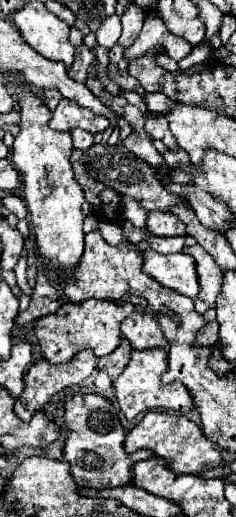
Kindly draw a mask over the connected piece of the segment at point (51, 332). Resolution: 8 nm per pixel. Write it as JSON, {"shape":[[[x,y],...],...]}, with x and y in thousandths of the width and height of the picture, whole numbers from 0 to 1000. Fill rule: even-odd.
{"shape":[[[369,578],[352,586],[275,586],[242,605],[216,605],[157,621],[148,648],[165,656],[174,681],[208,702],[284,702],[343,675],[386,675],[411,691],[445,691],[504,671],[504,629],[564,602],[555,586],[496,590],[453,578]]]}

